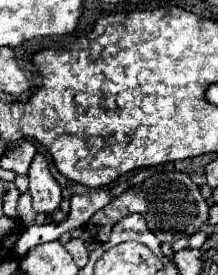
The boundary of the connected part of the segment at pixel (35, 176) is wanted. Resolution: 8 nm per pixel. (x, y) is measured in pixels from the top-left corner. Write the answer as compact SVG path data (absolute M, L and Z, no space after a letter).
M41 153L35 155L29 169L29 193L33 197L33 209L43 215L51 215L59 209L61 187L49 173L49 165Z

